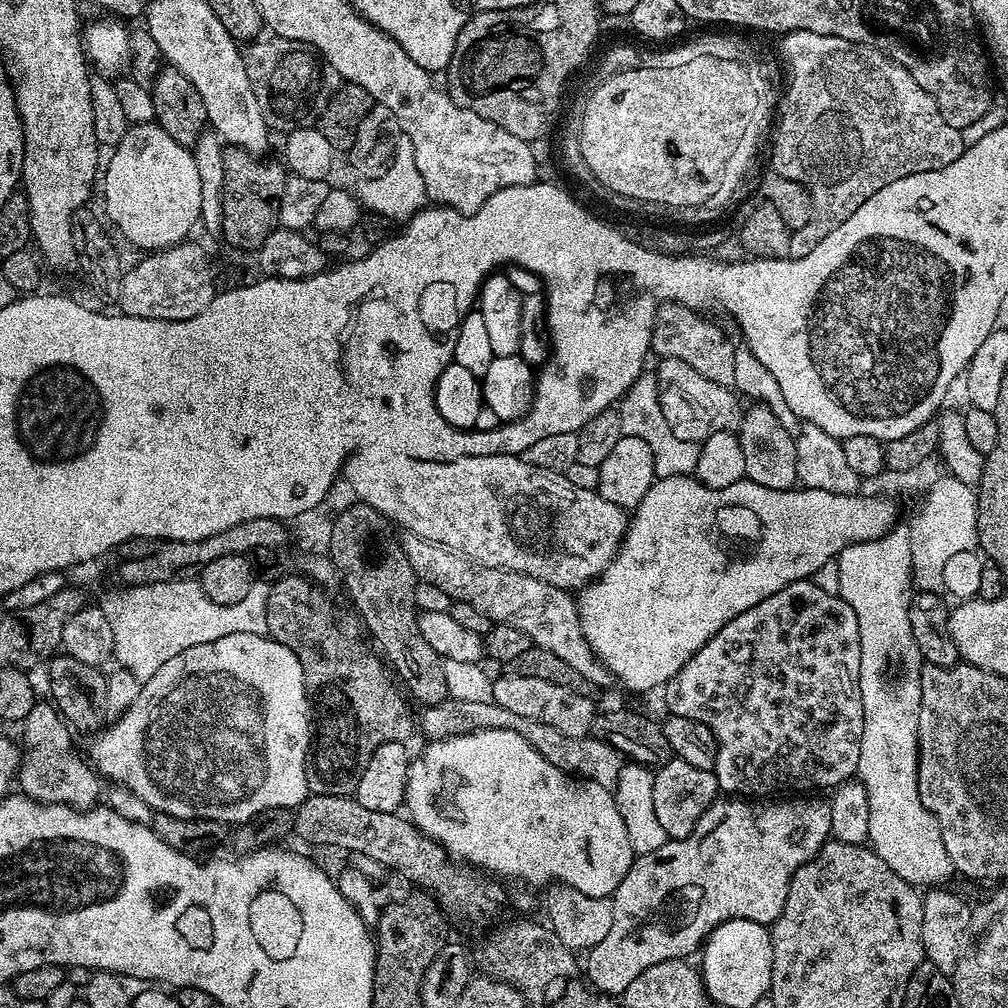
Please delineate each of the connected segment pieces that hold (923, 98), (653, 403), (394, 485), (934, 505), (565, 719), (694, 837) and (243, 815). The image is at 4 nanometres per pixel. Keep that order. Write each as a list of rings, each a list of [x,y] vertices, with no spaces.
[[[810,30],[786,32],[779,40],[780,56],[788,63],[792,77],[783,85],[770,128],[770,168],[782,178],[798,182],[810,194],[812,203],[810,222],[795,229],[790,238],[788,256],[797,260],[810,254],[830,230],[842,226],[842,222],[846,222],[870,194],[878,194],[882,186],[890,186],[890,182],[898,182],[898,178],[950,166],[962,155],[965,144],[960,129],[950,126],[950,122],[938,114],[934,98],[910,78],[905,68],[876,48],[867,48],[865,44],[855,44],[846,38],[834,38],[830,34],[810,34]]]
[[[645,370],[640,373],[624,395],[624,399],[619,401],[618,411],[622,418],[624,435],[642,438],[642,442],[650,446],[650,454],[654,454],[654,470],[657,477],[690,476],[695,473],[700,444],[694,440],[674,438],[674,430],[668,425],[668,420],[664,417],[664,406],[660,403],[655,371]]]
[[[365,446],[352,453],[344,462],[342,469],[343,479],[348,479],[348,484],[357,492],[359,499],[368,504],[374,510],[378,510],[380,515],[387,518],[393,525],[399,526],[404,532],[412,532],[424,540],[429,540],[435,544],[441,544],[451,552],[459,552],[467,560],[475,560],[477,564],[485,564],[491,568],[505,568],[511,572],[517,572],[530,578],[538,578],[550,586],[558,586],[569,590],[579,590],[584,585],[604,573],[606,566],[616,557],[616,552],[620,549],[620,544],[624,540],[624,531],[628,528],[629,517],[625,509],[614,506],[614,502],[606,502],[599,491],[582,490],[574,486],[564,477],[563,472],[551,472],[542,470],[538,466],[530,466],[523,458],[518,456],[503,456],[502,454],[490,454],[489,456],[467,456],[457,460],[448,460],[447,462],[438,462],[437,460],[419,460],[409,456],[399,456],[397,452],[389,451],[382,454],[381,449],[376,446]]]
[[[942,474],[928,488],[928,493],[924,496],[924,501],[920,504],[920,509],[916,512],[916,517],[908,524],[910,534],[910,551],[913,581],[918,582],[919,587],[924,590],[943,593],[945,581],[946,562],[954,554],[963,551],[977,551],[978,548],[978,502],[976,501],[976,488],[966,482],[960,482],[958,478]]]
[[[496,676],[493,679],[493,702],[505,710],[511,710],[522,718],[534,718],[534,722],[546,722],[546,726],[554,726],[562,734],[570,738],[582,738],[592,730],[594,718],[598,715],[596,700],[590,696],[574,694],[574,690],[566,690],[566,686],[554,686],[554,682],[542,682],[542,678],[526,678],[525,676]]]
[[[717,798],[706,810],[706,814],[702,814],[702,818],[698,818],[696,828],[689,836],[681,840],[668,840],[662,846],[658,846],[658,850],[650,850],[650,854],[636,856],[632,861],[630,870],[626,874],[626,878],[622,878],[622,882],[618,882],[618,886],[612,891],[610,899],[612,901],[614,922],[610,922],[610,931],[606,933],[606,938],[602,938],[602,942],[598,942],[598,946],[587,949],[587,983],[595,991],[603,995],[620,998],[623,997],[626,986],[630,986],[630,982],[634,982],[634,978],[638,978],[638,974],[642,974],[642,970],[646,970],[663,960],[683,960],[691,957],[691,952],[695,948],[697,951],[704,941],[707,940],[708,933],[715,930],[722,922],[727,920],[749,920],[750,922],[758,922],[765,926],[771,926],[778,918],[778,914],[782,914],[782,906],[786,906],[786,898],[790,894],[790,882],[794,878],[794,874],[806,862],[810,862],[810,858],[814,858],[816,851],[823,844],[828,843],[832,834],[830,803],[827,799],[784,798],[781,800],[784,800],[781,804],[772,804],[776,802],[753,802],[748,798]]]
[[[226,634],[226,638],[218,638],[214,642],[202,642],[198,646],[190,646],[182,650],[182,654],[174,654],[170,662],[162,662],[162,666],[158,666],[158,670],[149,680],[143,681],[141,693],[138,694],[134,704],[117,717],[112,726],[113,728],[108,726],[97,731],[91,737],[93,740],[88,748],[87,759],[105,781],[113,780],[113,785],[123,785],[146,802],[153,813],[165,812],[171,816],[177,816],[180,820],[195,817],[197,820],[213,820],[225,826],[235,826],[255,821],[257,819],[255,816],[260,816],[263,812],[272,812],[275,808],[295,810],[310,795],[306,766],[312,743],[314,720],[310,715],[302,662],[298,662],[294,650],[282,646],[282,642],[272,639],[269,635]]]

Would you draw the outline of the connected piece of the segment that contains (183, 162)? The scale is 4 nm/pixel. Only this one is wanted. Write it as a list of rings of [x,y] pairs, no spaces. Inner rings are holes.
[[[153,122],[150,124],[133,124],[128,129],[128,133],[122,138],[122,142],[118,142],[116,148],[111,149],[109,158],[106,160],[106,167],[102,172],[102,188],[104,184],[104,212],[103,215],[108,215],[107,223],[113,229],[117,228],[130,243],[136,248],[146,248],[144,250],[161,250],[167,249],[181,241],[187,241],[190,234],[188,231],[192,227],[197,227],[200,218],[200,207],[202,206],[202,185],[198,183],[198,169],[194,166],[194,158],[192,157],[192,149],[184,148],[178,142],[174,142],[174,138],[170,138],[170,134],[166,134],[166,130],[162,130],[160,125]]]

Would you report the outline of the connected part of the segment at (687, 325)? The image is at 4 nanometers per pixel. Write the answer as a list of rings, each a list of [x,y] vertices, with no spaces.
[[[665,302],[656,310],[656,321],[652,327],[653,353],[657,352],[660,358],[678,358],[686,362],[686,366],[694,366],[702,378],[710,378],[710,382],[718,382],[718,386],[732,388],[734,385],[734,358],[736,357],[737,345],[728,341],[728,336],[712,320],[707,320],[707,315],[701,314],[695,308],[688,308],[679,302]]]

